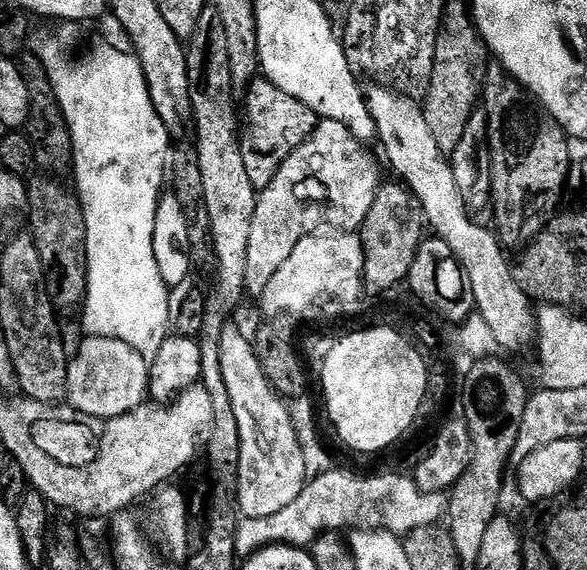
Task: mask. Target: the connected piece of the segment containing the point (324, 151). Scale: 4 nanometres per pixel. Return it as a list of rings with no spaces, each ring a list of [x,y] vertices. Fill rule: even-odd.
[[[338,117],[321,118],[310,132],[308,140],[291,152],[279,167],[274,178],[277,180],[277,198],[293,194],[299,182],[315,181],[325,188],[325,204],[338,214],[349,216],[349,226],[359,229],[368,209],[373,205],[378,187],[383,183],[376,160],[366,151],[366,145],[352,134]]]

